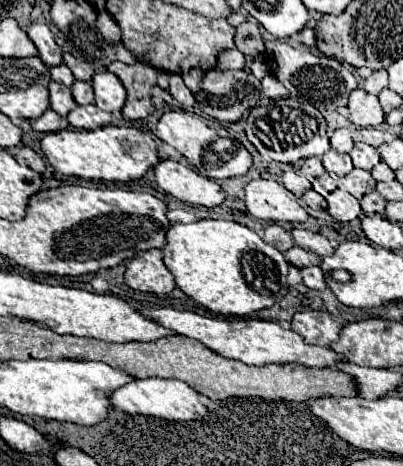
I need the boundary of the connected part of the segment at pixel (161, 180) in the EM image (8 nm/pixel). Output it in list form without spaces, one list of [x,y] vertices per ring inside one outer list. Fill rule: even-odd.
[[[172,159],[160,161],[156,165],[156,183],[166,193],[190,205],[218,207],[226,199],[226,193],[216,181],[206,179],[190,167]]]

